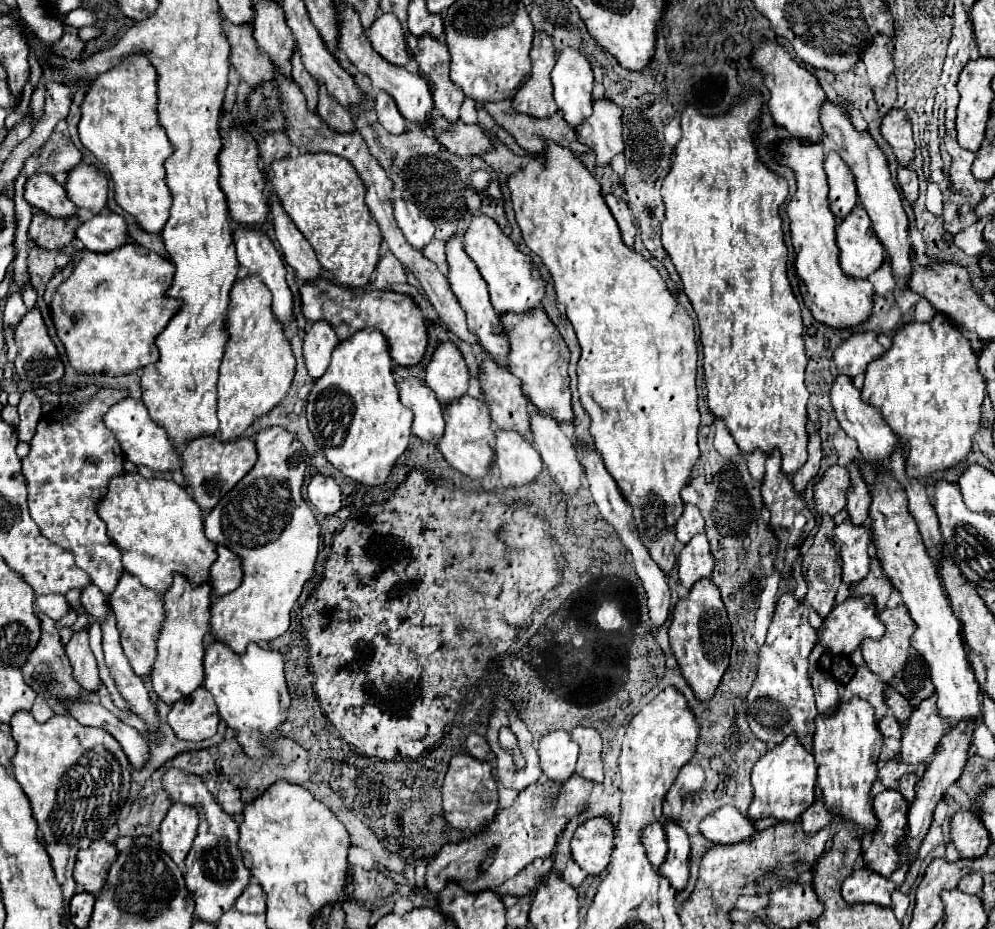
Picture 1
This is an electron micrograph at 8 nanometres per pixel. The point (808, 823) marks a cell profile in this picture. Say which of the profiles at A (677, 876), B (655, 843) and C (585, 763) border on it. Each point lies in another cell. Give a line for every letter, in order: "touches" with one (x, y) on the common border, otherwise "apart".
A: apart
B: apart
C: apart

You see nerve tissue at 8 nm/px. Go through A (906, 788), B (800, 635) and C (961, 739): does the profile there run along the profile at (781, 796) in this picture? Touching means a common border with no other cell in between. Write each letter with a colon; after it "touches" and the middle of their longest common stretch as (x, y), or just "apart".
A: apart
B: touches (798, 741)
C: apart

